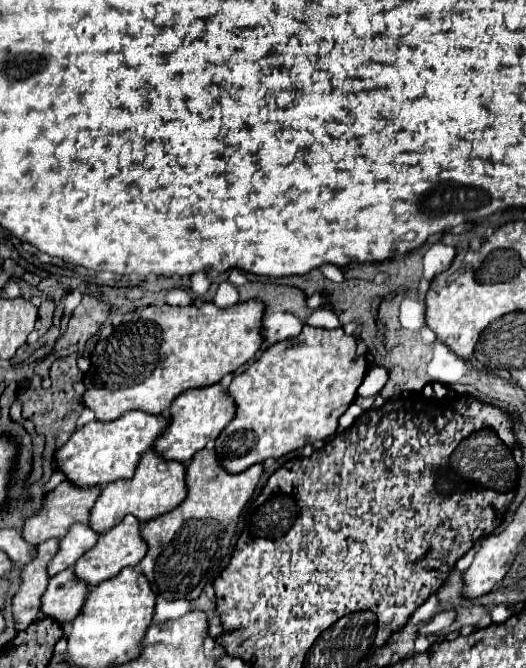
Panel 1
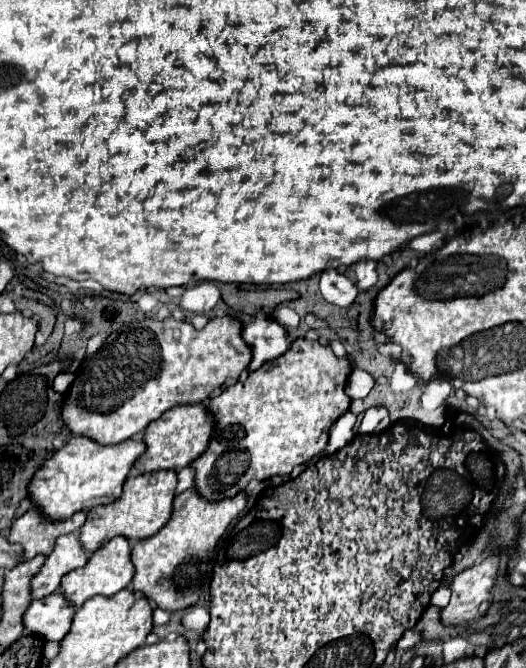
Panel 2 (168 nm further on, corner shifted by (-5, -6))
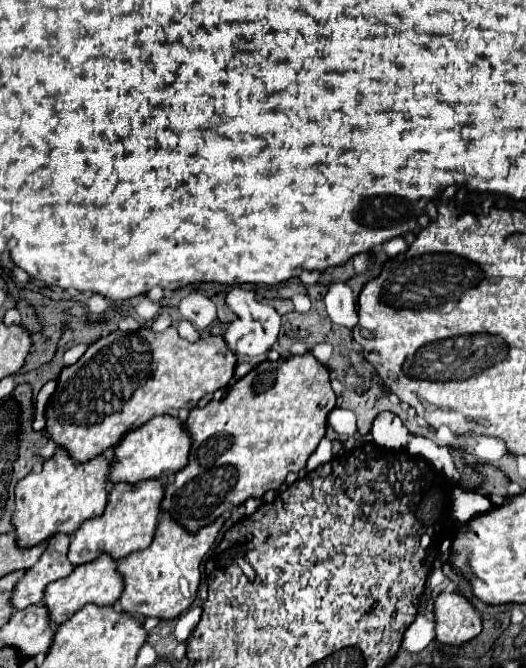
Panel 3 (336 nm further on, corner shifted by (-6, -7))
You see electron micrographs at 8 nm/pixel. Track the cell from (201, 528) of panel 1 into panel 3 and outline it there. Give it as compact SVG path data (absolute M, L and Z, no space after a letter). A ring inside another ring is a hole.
M162 513L152 545L146 551L134 551L126 555L118 563L118 571L124 575L124 591L120 597L120 607L134 615L160 617L160 619L174 619L182 611L186 611L198 593L202 557L212 547L222 525L224 517L218 517L214 523L204 525L202 531L198 529L198 533L190 533L184 525L174 521L170 513ZM184 583L188 585L190 597L182 593Z

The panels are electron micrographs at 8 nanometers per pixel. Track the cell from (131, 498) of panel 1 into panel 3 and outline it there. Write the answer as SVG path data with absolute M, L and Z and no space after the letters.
M148 479L134 485L116 483L108 495L106 511L100 517L86 519L82 527L76 529L70 543L68 559L74 565L82 565L86 561L94 561L100 553L110 553L112 557L122 559L128 553L146 549L154 539L162 499L164 499L164 485L160 479Z

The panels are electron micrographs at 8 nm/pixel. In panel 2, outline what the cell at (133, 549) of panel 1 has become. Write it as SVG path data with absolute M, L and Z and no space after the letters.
M117 536L109 544L103 544L99 550L95 550L83 568L77 568L77 570L65 574L65 578L61 580L59 590L61 590L61 594L65 594L65 598L73 606L79 608L85 600L97 596L97 594L113 596L119 590L127 588L131 584L133 574L135 574L135 568L131 564L131 544L125 538Z

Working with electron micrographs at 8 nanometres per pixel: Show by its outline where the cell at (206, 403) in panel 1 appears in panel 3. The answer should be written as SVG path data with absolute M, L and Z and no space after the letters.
M158 415L144 423L142 427L126 433L122 437L122 443L114 449L114 467L110 473L110 481L126 481L126 483L138 483L144 479L162 479L168 481L174 471L180 471L186 467L188 453L190 453L192 437L186 431L186 425L180 417L172 415Z

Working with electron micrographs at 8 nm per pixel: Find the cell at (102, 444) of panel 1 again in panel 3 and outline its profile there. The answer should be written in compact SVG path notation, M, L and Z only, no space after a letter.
M64 447L44 461L42 471L28 473L16 485L16 511L12 523L16 529L16 541L24 547L42 543L54 533L72 533L78 525L90 517L102 515L108 503L108 475L114 457L98 455L86 463L76 463Z

